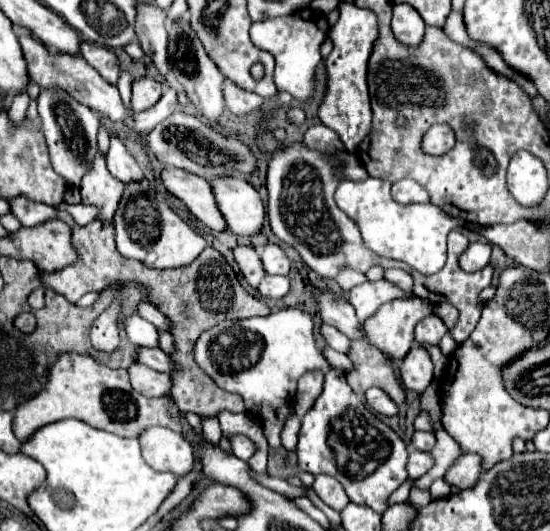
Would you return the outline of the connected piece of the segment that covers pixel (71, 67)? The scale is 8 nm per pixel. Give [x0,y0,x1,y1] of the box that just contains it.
[20,36,128,122]

